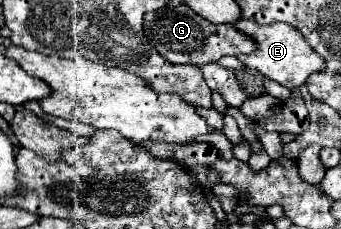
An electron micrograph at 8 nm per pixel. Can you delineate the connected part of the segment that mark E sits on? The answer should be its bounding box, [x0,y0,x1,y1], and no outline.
[235,18,325,90]

